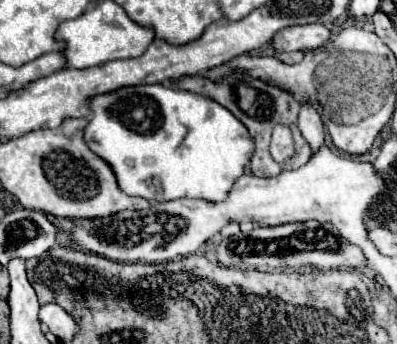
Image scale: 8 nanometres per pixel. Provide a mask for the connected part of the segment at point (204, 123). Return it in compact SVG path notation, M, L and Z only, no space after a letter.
M140 84L140 86L126 86L126 88L120 88L120 90L108 92L108 94L92 96L88 100L88 106L90 106L94 118L90 118L88 126L84 128L84 142L88 144L88 148L94 154L98 154L104 162L110 164L110 168L116 174L120 190L128 196L142 196L146 200L156 200L156 202L168 202L168 200L176 200L176 198L202 198L202 200L210 200L210 202L222 202L222 200L228 198L232 184L246 172L246 166L250 164L252 154L254 154L254 140L252 140L248 128L230 110L220 106L216 100L200 96L196 92L176 90L176 88L168 88L168 86L162 86L162 84Z

